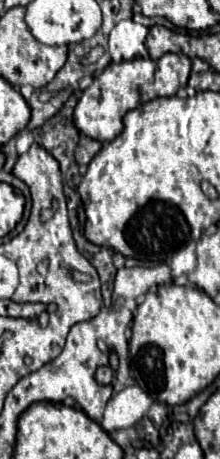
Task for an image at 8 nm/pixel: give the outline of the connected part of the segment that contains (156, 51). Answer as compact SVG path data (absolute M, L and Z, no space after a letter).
M154 25L150 27L148 39L146 39L146 49L152 59L160 59L164 53L184 53L184 41L188 41L186 35L174 33L166 29L164 25Z

